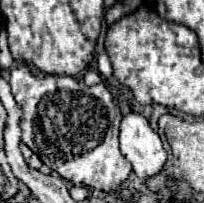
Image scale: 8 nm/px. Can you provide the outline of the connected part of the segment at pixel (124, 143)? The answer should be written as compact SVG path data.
M127 113L123 117L119 141L121 153L133 165L137 177L147 179L163 169L167 151L163 149L159 135L141 113Z

